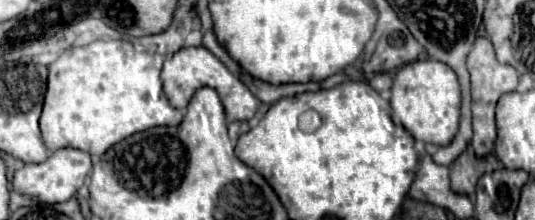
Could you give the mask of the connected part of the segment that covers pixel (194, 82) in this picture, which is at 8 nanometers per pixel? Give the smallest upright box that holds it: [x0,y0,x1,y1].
[162,48,258,122]

